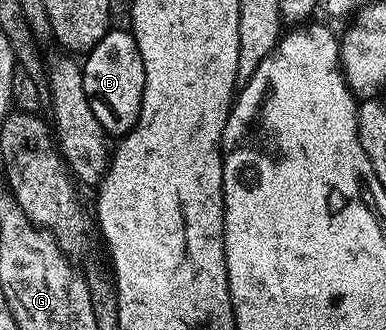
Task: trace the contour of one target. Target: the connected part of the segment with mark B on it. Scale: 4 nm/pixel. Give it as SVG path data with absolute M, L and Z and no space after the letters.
M112 29L105 37L101 37L101 41L97 41L93 50L86 52L84 59L87 60L82 60L81 70L89 109L93 109L97 121L101 121L108 136L122 137L129 134L139 120L145 89L145 65L141 61L135 36L127 29Z

